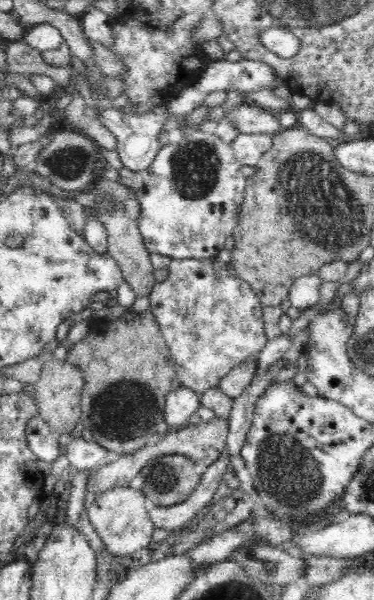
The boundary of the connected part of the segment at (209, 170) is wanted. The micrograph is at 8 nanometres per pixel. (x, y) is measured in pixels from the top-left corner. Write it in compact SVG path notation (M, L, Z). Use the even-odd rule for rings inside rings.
M189 130L184 135L183 139L175 145L170 145L168 143L163 143L160 151L157 153L155 160L149 169L145 171L131 171L129 169L122 168L119 172L119 182L125 187L128 187L136 195L137 201L139 201L139 207L141 208L141 217L137 220L138 229L141 232L142 238L144 239L146 249L150 253L158 253L164 256L169 256L174 259L207 259L215 258L216 255L225 247L225 239L231 236L234 229L238 225L240 220L242 203L245 197L245 188L248 182L248 178L245 178L241 173L241 168L244 165L237 162L236 156L234 155L232 145L224 143L217 135L211 133L204 133L202 130Z

